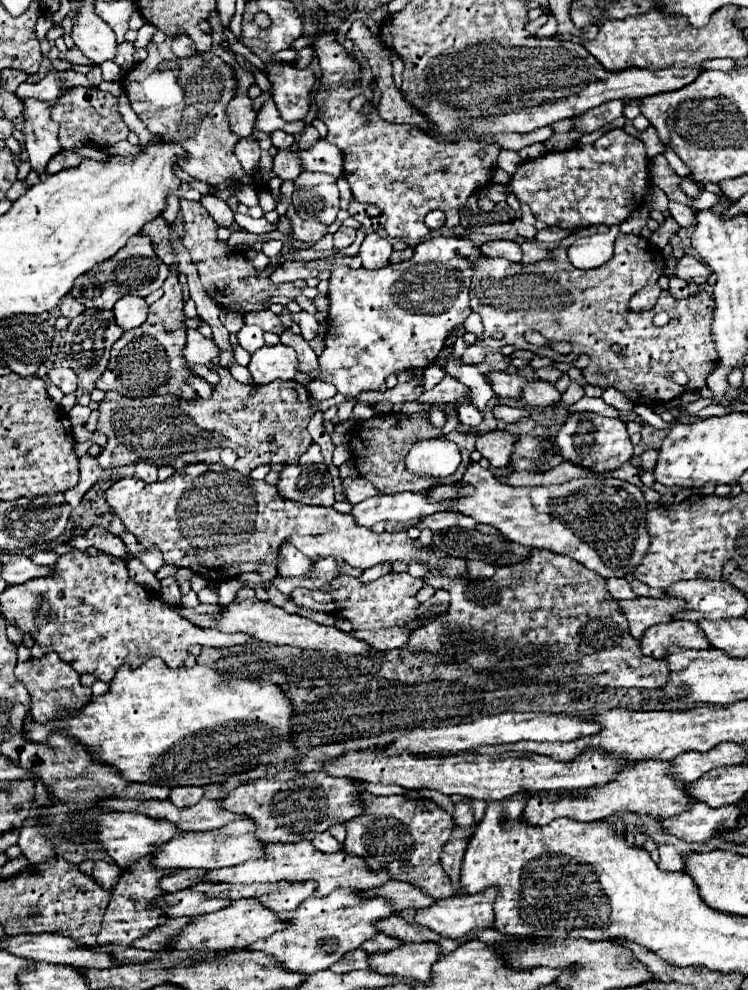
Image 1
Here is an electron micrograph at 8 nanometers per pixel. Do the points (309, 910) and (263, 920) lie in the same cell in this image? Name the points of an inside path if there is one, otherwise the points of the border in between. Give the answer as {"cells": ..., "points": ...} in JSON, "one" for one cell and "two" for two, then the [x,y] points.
{"cells":"two","points":[[248,948],[253,942],[262,940],[278,932],[280,929],[286,928],[286,924],[283,921],[278,921],[276,913]]}

